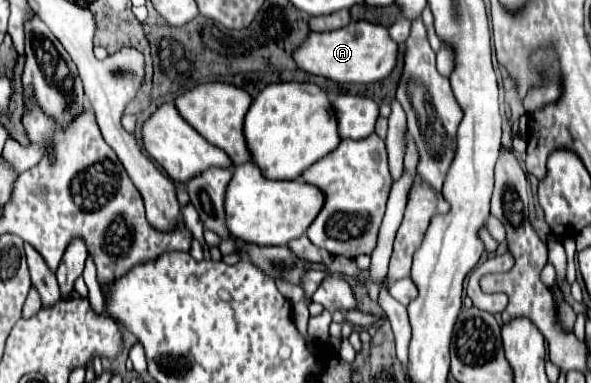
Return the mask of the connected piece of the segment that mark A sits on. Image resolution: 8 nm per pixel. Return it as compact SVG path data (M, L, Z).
M354 21L338 31L312 31L306 43L294 51L294 59L300 69L312 75L322 75L336 83L376 83L394 71L398 59L398 43L390 39L386 27L368 21Z

